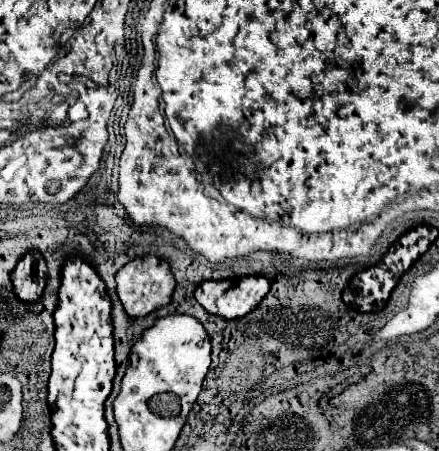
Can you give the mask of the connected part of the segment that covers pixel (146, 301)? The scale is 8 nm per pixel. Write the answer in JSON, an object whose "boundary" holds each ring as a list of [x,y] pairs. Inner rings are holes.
{"boundary":[[[146,256],[146,258],[136,258],[122,266],[116,274],[116,292],[118,298],[124,306],[124,312],[132,318],[144,318],[150,312],[168,306],[172,302],[172,292],[174,292],[174,276],[170,272],[170,266],[166,260],[160,260],[156,256]]]}

